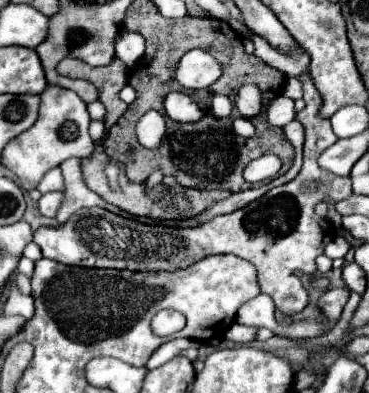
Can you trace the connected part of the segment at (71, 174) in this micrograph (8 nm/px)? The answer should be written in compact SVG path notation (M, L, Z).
M79 160L61 162L61 172L63 172L63 180L65 180L65 190L63 190L63 202L61 202L57 216L55 216L59 224L63 224L79 208L91 208L91 206L101 206L101 208L107 208L115 214L123 214L119 208L107 204L101 196L97 196L95 192L91 192L85 186Z

